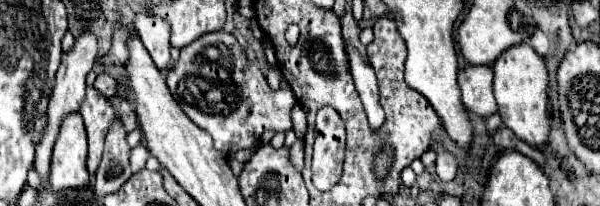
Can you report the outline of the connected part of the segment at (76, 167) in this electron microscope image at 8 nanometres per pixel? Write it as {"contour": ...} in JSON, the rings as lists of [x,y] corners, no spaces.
{"contour":[[[79,114],[63,120],[51,158],[51,190],[79,190],[91,182],[87,170],[87,134]]]}

